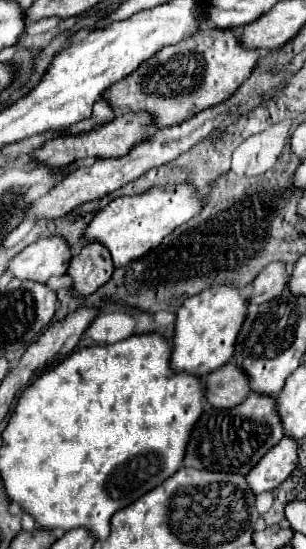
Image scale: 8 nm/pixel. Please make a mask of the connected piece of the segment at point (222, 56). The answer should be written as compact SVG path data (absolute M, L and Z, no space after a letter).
M200 27L180 43L162 47L136 71L114 83L114 87L108 87L102 93L102 99L106 99L112 109L130 109L134 113L148 111L154 127L172 127L234 95L234 91L250 77L256 61L258 51L242 51L238 39L230 31Z

